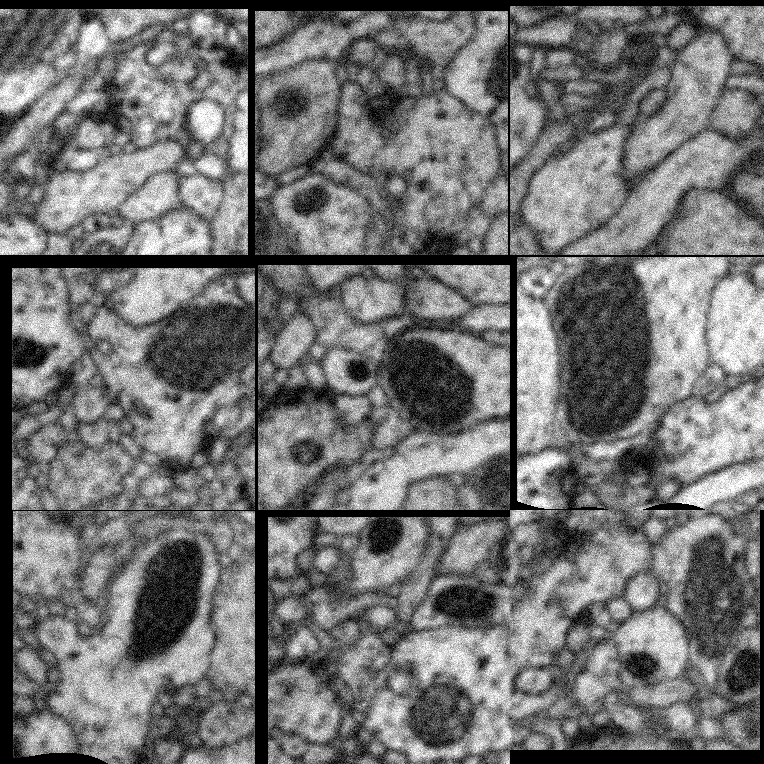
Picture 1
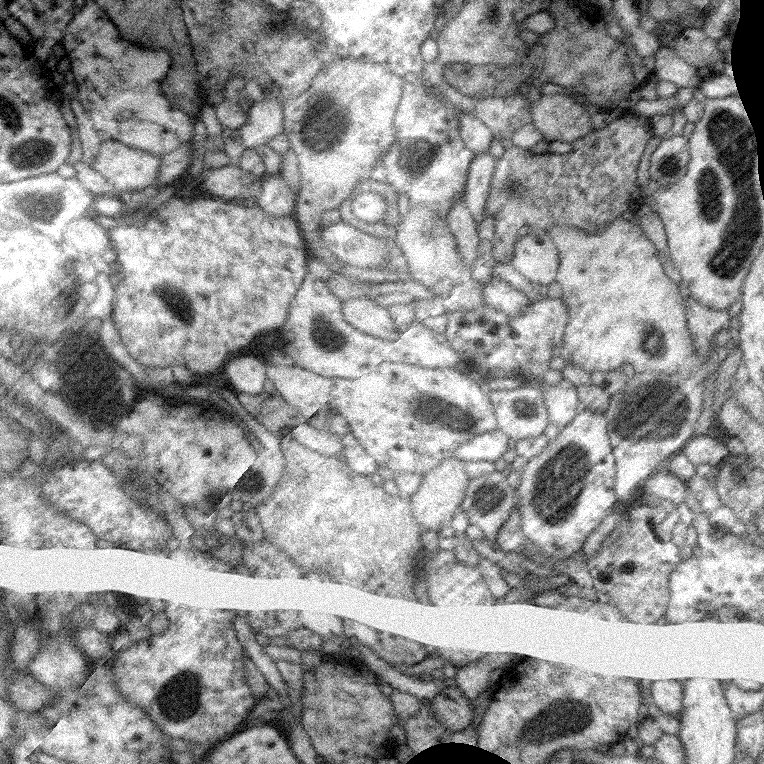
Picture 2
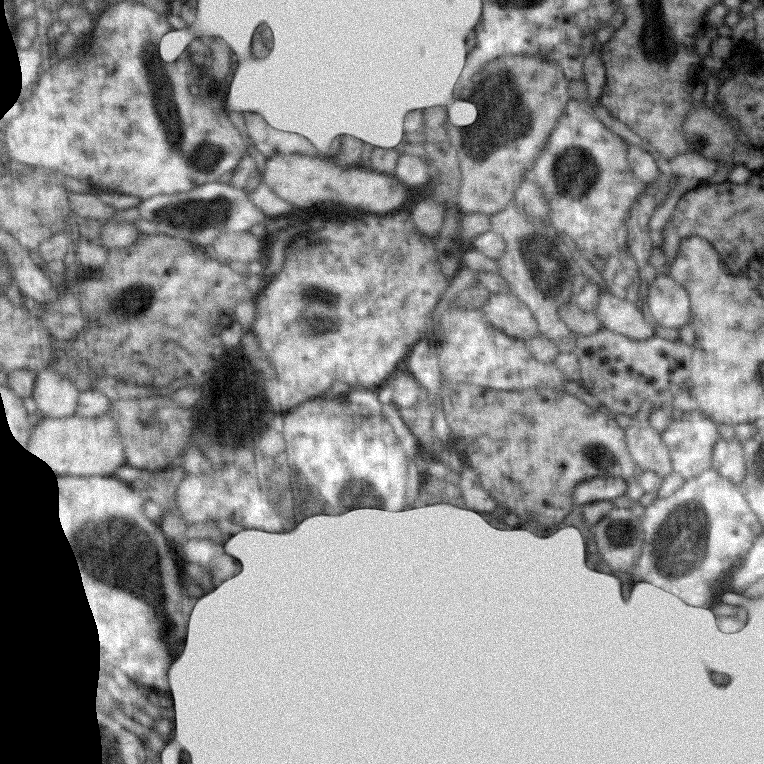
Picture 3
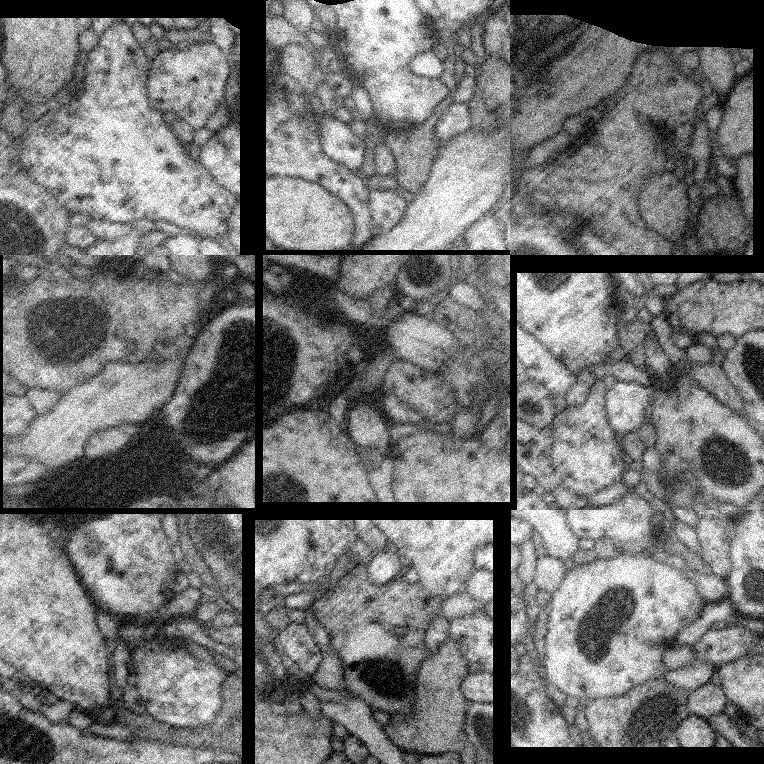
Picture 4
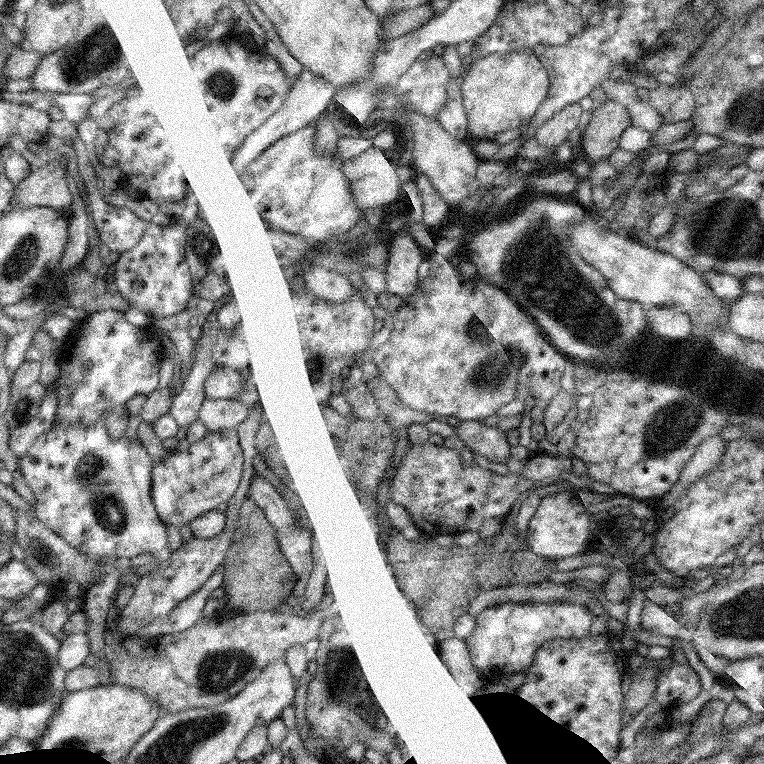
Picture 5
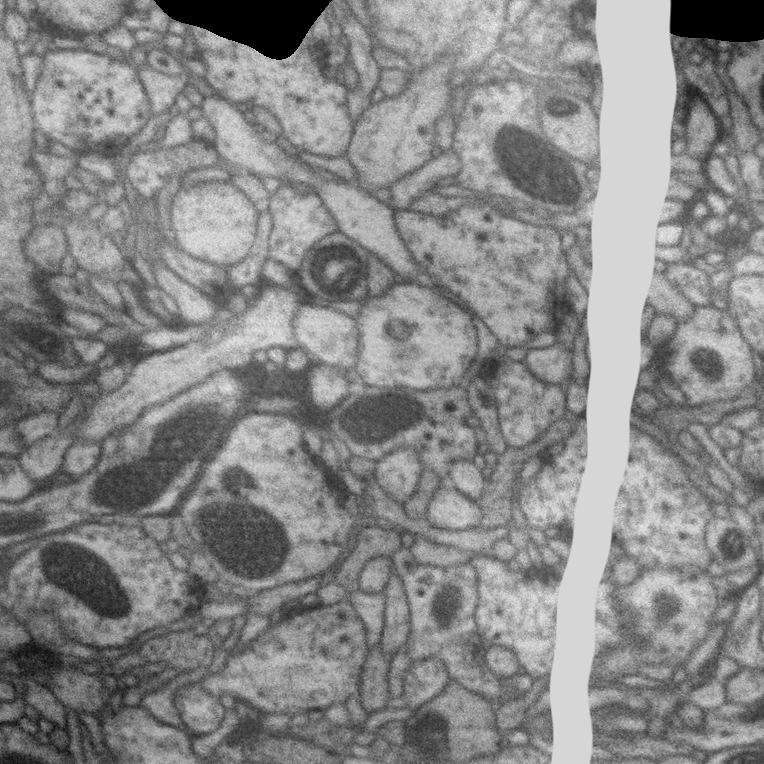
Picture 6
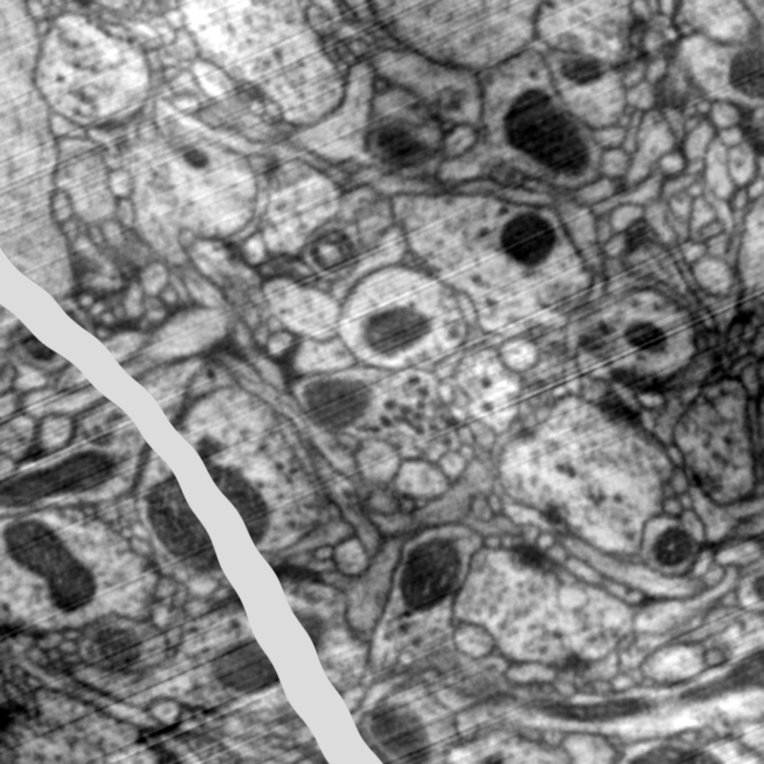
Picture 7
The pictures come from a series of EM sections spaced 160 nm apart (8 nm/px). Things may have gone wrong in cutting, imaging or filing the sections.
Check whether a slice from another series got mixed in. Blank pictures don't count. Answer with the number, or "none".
1

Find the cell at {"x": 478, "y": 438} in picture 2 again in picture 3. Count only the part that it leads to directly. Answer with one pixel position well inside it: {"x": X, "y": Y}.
{"x": 601, "y": 489}

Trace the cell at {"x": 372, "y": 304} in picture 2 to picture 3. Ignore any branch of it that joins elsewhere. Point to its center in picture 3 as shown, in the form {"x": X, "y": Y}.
{"x": 504, "y": 311}

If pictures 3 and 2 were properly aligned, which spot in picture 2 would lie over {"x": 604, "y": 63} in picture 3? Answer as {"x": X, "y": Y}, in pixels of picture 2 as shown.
{"x": 437, "y": 52}

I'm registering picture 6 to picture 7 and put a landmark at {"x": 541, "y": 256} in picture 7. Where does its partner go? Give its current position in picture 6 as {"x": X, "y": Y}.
{"x": 541, "y": 275}

